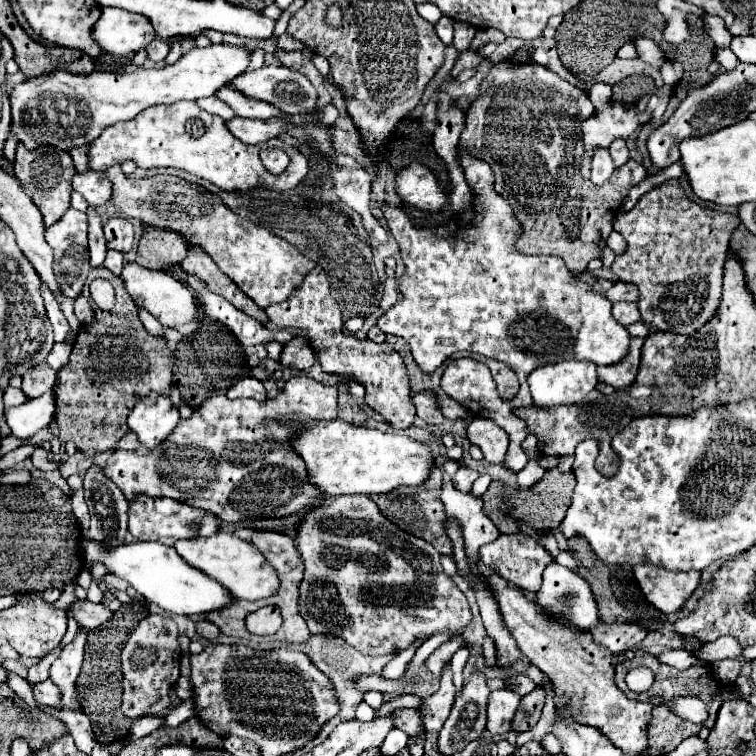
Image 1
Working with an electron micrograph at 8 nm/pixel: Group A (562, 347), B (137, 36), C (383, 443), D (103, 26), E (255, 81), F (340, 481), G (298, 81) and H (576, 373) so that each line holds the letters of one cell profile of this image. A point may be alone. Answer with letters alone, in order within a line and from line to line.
A
B D
C F
E G
H

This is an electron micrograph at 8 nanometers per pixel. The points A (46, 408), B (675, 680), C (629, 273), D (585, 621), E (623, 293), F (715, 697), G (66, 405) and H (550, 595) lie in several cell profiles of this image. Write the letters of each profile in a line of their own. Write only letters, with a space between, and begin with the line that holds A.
A
B F
C
D H
E
G

